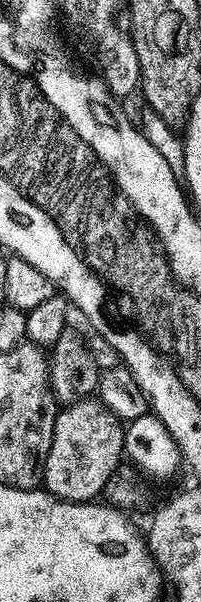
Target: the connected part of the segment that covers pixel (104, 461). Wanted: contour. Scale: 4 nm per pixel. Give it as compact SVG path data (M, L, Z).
M95 398L65 406L56 417L54 437L44 466L43 490L66 503L99 500L125 454L125 428L125 424Z

